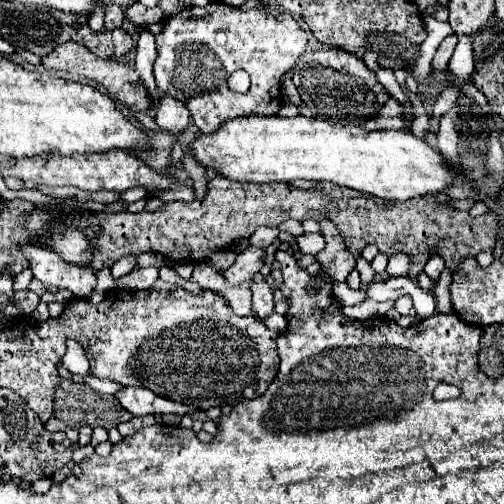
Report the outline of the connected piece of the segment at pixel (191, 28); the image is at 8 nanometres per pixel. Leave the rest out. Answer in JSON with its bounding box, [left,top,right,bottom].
[154,2,308,134]

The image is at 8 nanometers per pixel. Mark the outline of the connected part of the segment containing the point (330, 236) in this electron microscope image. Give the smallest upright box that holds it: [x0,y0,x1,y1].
[316,220,356,286]

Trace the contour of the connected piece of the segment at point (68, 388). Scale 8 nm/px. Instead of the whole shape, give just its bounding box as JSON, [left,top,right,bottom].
[46,380,132,432]

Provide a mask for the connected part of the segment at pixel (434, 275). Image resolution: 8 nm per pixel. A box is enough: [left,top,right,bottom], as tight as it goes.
[424,256,444,282]

